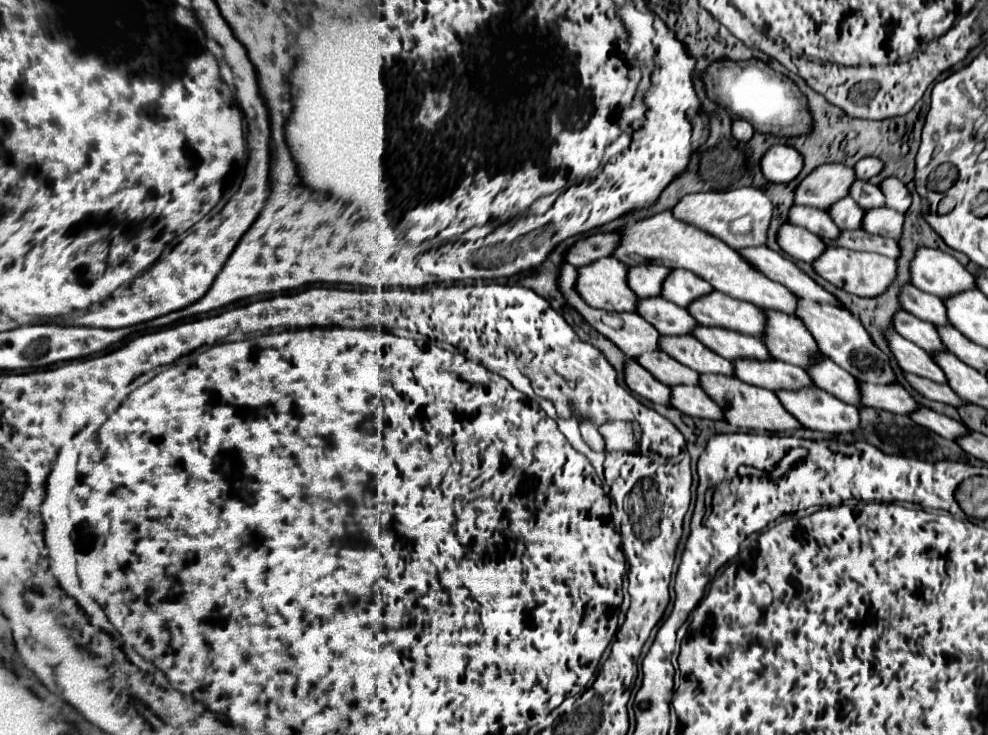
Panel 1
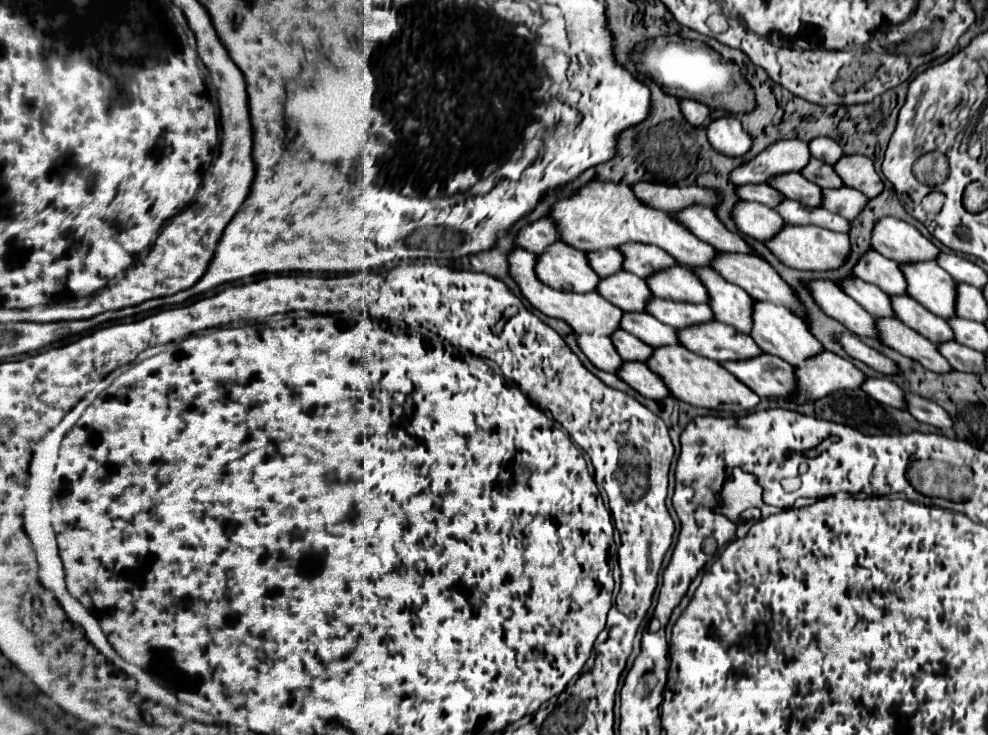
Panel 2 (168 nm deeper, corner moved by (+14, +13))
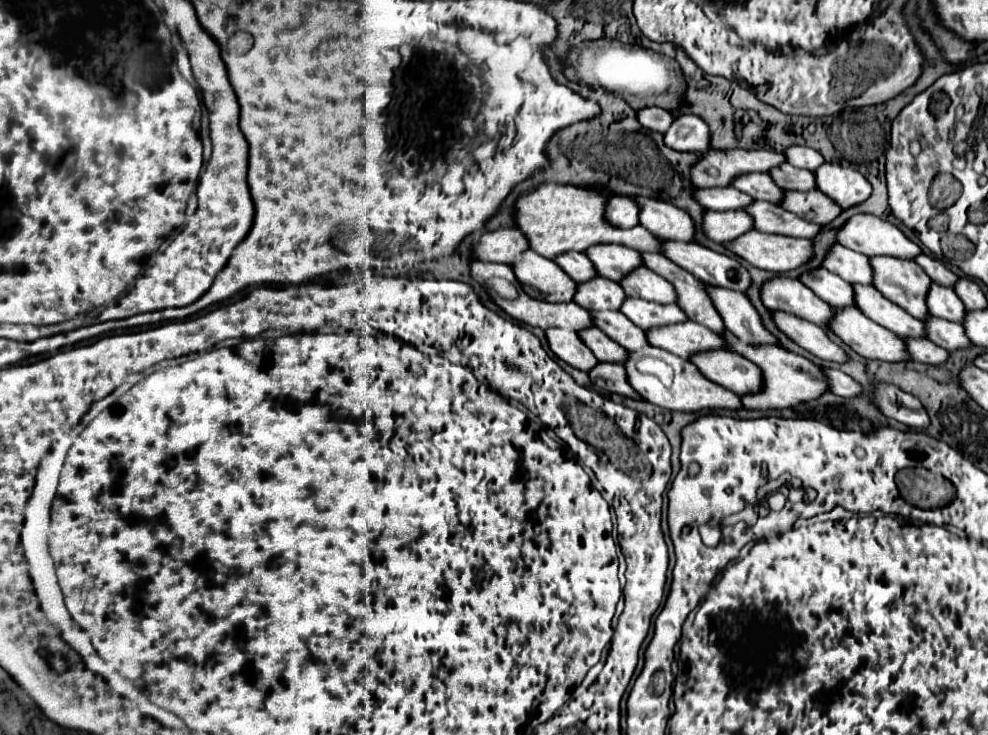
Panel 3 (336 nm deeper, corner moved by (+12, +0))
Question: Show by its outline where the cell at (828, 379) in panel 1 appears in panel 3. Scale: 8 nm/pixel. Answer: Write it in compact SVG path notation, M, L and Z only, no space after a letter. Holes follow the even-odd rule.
M706 285L706 293L712 305L716 305L716 311L724 321L724 327L736 333L736 337L752 343L764 343L764 341L772 341L772 345L778 343L776 337L762 327L756 309L752 307L752 303L744 293L714 285Z

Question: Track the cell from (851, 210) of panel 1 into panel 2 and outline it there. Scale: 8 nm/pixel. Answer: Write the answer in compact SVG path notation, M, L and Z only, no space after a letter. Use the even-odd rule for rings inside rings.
M802 174L784 176L782 180L774 180L774 184L770 184L770 186L780 190L780 192L784 192L786 198L798 200L800 204L806 204L810 208L820 208L822 200L824 200L822 188L818 188L818 184L810 182Z

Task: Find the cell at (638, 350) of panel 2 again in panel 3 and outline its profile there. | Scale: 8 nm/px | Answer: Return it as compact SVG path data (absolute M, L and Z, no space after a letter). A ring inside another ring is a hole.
M596 327L580 329L578 337L594 353L594 357L598 361L618 361L618 363L622 363L624 357L628 355L626 349L620 349L620 345L616 345L608 335L600 333L600 329L596 329Z

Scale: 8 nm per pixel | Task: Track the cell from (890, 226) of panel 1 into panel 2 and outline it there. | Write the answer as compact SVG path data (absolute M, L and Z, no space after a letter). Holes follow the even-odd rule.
M838 188L838 190L824 190L826 192L826 204L822 208L844 216L846 220L854 220L870 202L862 192L854 188Z

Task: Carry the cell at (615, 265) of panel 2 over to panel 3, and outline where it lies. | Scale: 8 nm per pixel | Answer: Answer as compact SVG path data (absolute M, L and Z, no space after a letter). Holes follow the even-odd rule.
M562 253L552 259L560 269L564 269L566 275L570 275L576 283L588 281L588 277L596 277L596 271L592 269L592 263L582 253Z

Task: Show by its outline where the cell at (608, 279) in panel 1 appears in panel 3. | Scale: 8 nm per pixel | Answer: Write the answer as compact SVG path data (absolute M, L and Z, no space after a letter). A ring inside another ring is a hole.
M520 253L520 257L510 265L522 291L534 299L544 299L550 303L568 303L576 283L550 259L532 253Z

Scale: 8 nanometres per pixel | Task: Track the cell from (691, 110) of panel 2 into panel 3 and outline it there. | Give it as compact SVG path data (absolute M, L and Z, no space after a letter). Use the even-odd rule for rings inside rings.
M646 107L646 109L640 109L636 111L636 121L640 121L644 125L644 129L648 131L658 131L658 133L664 133L672 121L674 121L674 115L666 109L652 109L652 107Z

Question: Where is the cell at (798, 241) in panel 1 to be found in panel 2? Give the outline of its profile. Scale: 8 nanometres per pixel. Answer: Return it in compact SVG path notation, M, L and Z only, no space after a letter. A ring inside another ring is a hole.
M740 202L732 214L738 230L760 242L774 238L786 224L776 210L766 208L758 202Z

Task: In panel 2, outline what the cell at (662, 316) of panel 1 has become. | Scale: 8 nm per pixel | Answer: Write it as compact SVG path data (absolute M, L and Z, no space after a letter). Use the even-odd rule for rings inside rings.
M618 272L618 276L602 278L602 284L598 284L598 294L606 296L606 300L624 312L646 312L652 298L652 290L646 280L630 272Z

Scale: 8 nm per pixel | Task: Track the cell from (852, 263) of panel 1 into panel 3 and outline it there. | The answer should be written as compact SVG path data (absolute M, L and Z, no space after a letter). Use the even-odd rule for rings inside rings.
M748 231L728 243L724 247L748 261L752 267L784 273L800 267L812 255L810 239L794 239L784 235L766 235L760 231Z

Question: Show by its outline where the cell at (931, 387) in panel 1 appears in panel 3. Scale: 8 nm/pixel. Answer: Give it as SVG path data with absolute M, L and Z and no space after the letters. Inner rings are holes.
M772 311L772 319L778 331L782 331L796 345L814 353L816 357L826 361L838 361L838 363L846 361L846 353L828 339L826 331L820 325L794 317L792 313L784 313L784 311Z

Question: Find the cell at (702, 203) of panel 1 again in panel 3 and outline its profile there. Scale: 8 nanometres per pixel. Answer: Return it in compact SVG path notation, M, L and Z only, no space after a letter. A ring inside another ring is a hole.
M612 197L604 207L604 219L618 229L632 229L638 225L636 203L628 197Z

